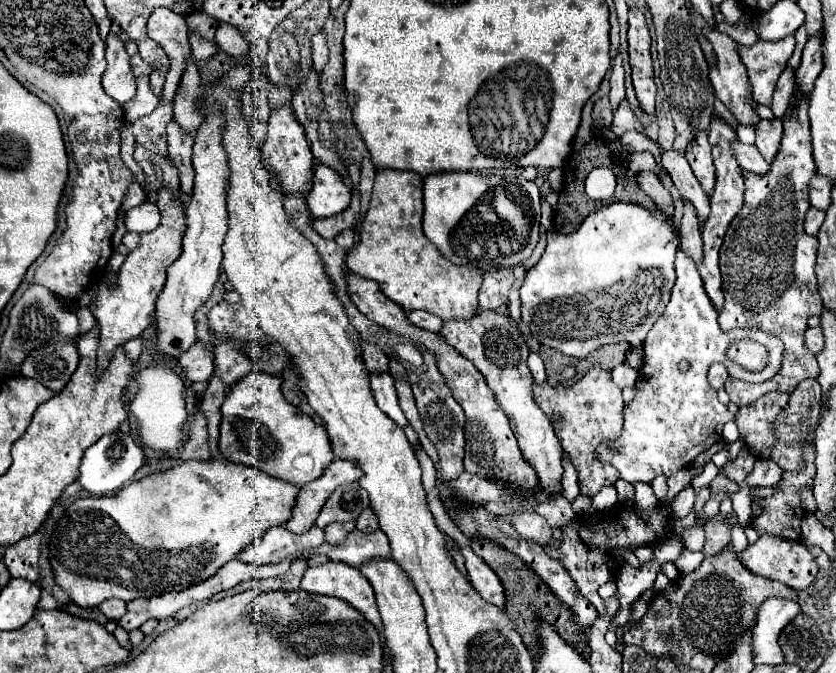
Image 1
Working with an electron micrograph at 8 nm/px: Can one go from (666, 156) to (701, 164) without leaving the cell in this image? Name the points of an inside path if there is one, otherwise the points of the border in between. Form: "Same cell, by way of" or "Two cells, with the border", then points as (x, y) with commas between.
Two cells, with the border (684, 153), (703, 191), (709, 196)

